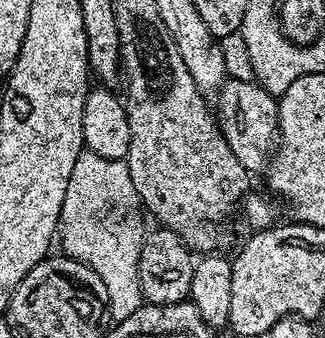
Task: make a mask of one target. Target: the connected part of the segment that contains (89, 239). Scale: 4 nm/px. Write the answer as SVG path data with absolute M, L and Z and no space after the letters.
M85 150L74 161L74 173L70 173L70 185L66 189L66 201L62 201L60 226L58 228L58 247L70 259L84 263L102 281L103 298L106 311L113 320L119 321L130 317L142 305L140 282L138 281L138 257L144 244L145 228L140 228L138 220L132 216L131 207L137 206L138 200L134 181L130 181L130 169L124 159L108 160Z

